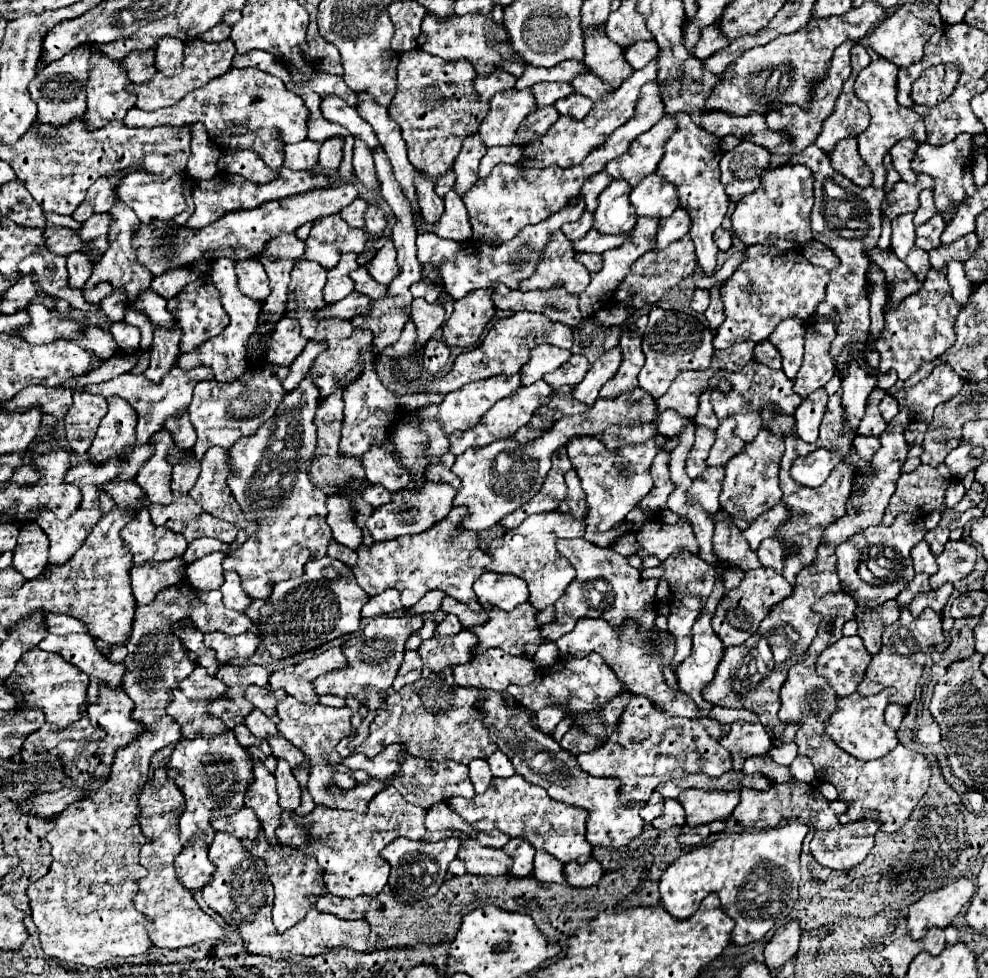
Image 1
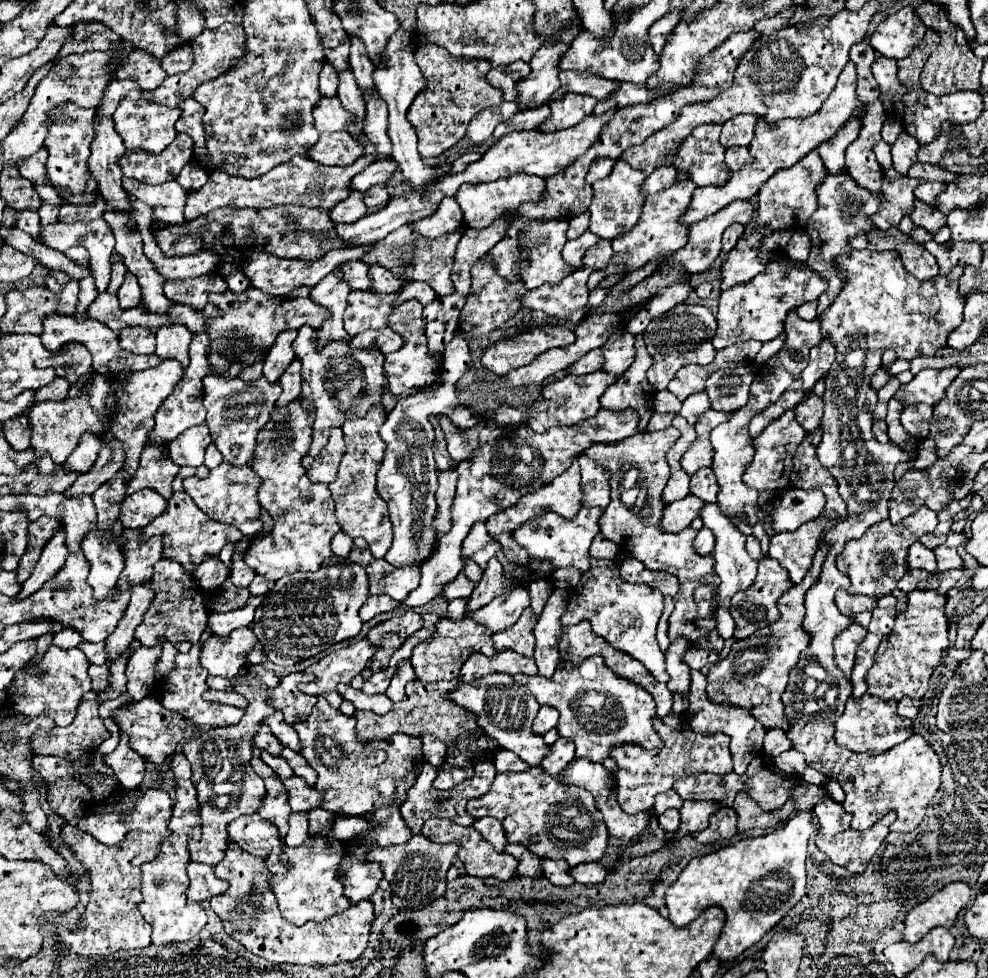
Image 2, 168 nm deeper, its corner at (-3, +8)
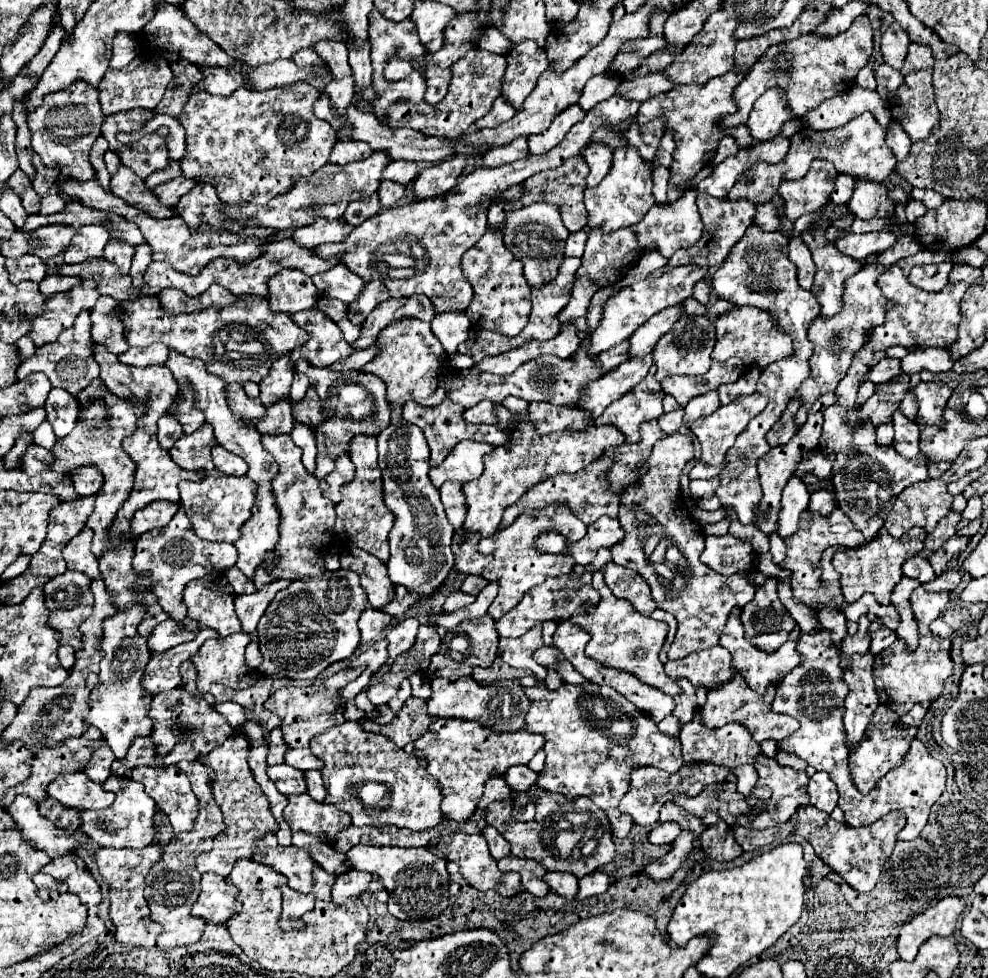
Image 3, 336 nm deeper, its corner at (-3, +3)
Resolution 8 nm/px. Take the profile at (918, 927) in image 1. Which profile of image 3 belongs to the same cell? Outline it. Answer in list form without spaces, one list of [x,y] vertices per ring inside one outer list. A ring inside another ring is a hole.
[[[944,897],[924,913],[916,915],[910,923],[900,927],[898,935],[898,957],[902,961],[914,961],[920,945],[932,937],[948,937],[954,933],[956,921],[964,911],[964,899],[960,897]]]

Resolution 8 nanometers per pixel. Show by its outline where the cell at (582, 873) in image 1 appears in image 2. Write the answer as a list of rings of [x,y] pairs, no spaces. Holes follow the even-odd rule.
[[[600,862],[578,864],[570,872],[572,872],[572,878],[580,884],[600,884],[600,882],[604,882],[604,878],[608,874],[608,870]]]

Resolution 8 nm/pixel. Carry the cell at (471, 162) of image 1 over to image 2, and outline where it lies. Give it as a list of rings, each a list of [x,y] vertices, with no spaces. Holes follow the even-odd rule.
[[[502,102],[500,106],[482,110],[482,112],[478,112],[478,114],[472,118],[466,136],[468,136],[468,138],[472,140],[472,144],[476,144],[476,146],[486,144],[488,138],[492,136],[494,128],[496,128],[500,122],[510,120],[516,112],[518,112],[516,102]]]

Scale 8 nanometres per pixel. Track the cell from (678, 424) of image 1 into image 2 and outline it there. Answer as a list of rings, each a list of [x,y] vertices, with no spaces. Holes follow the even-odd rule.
[[[706,392],[692,394],[692,396],[688,396],[688,398],[682,402],[680,416],[684,416],[684,418],[688,420],[688,424],[696,424],[698,418],[700,418],[708,408],[710,408],[710,404],[708,404]]]

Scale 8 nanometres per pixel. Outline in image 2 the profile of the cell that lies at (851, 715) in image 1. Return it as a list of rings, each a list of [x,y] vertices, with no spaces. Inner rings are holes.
[[[864,694],[860,698],[850,696],[846,702],[844,714],[836,720],[836,742],[852,752],[866,752],[866,754],[882,754],[888,748],[908,740],[912,732],[912,722],[908,718],[898,716],[896,700],[882,700],[878,696]]]

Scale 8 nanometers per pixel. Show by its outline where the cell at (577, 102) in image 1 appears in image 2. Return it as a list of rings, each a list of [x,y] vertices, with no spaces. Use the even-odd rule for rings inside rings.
[[[566,94],[558,100],[550,100],[552,116],[540,126],[540,130],[562,130],[580,124],[586,116],[590,116],[596,108],[596,100],[592,96],[576,96],[576,94]]]

